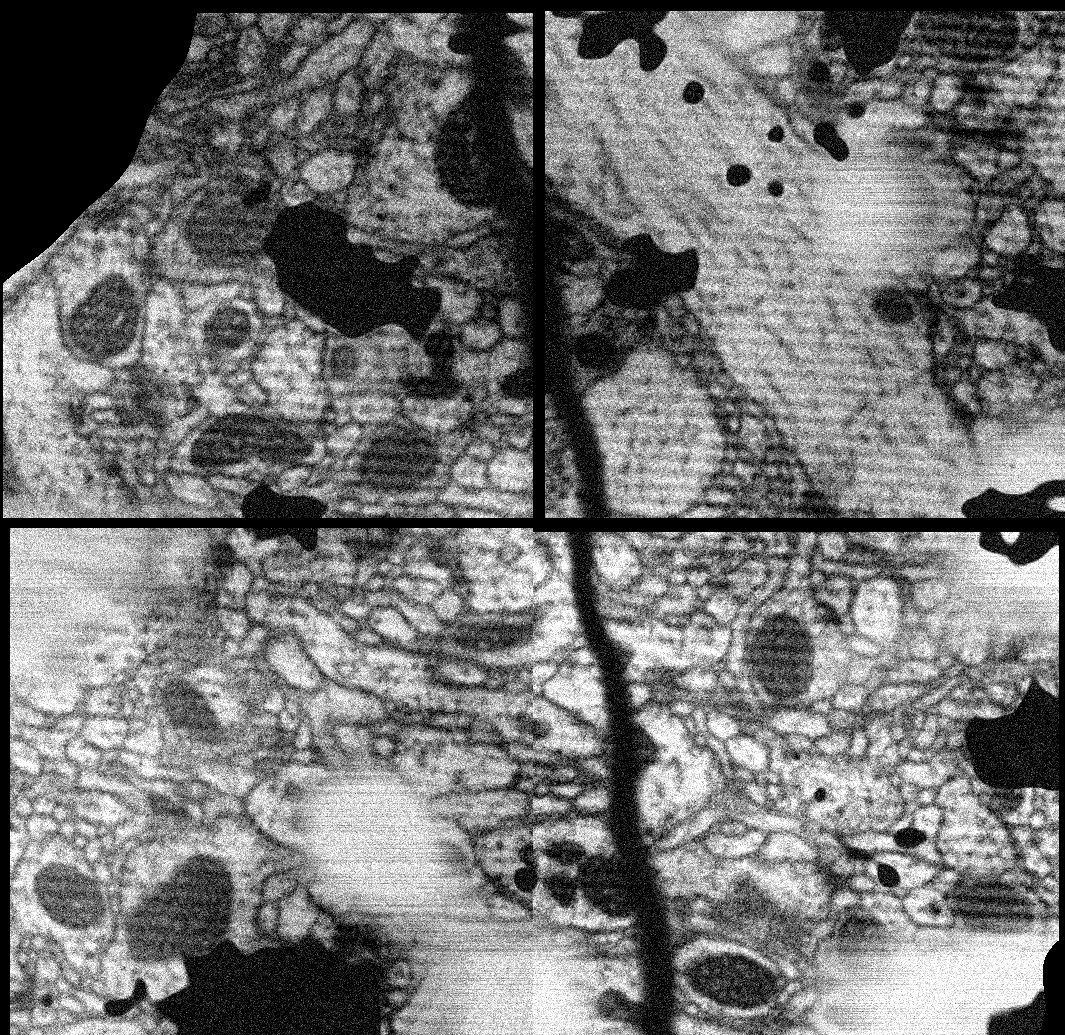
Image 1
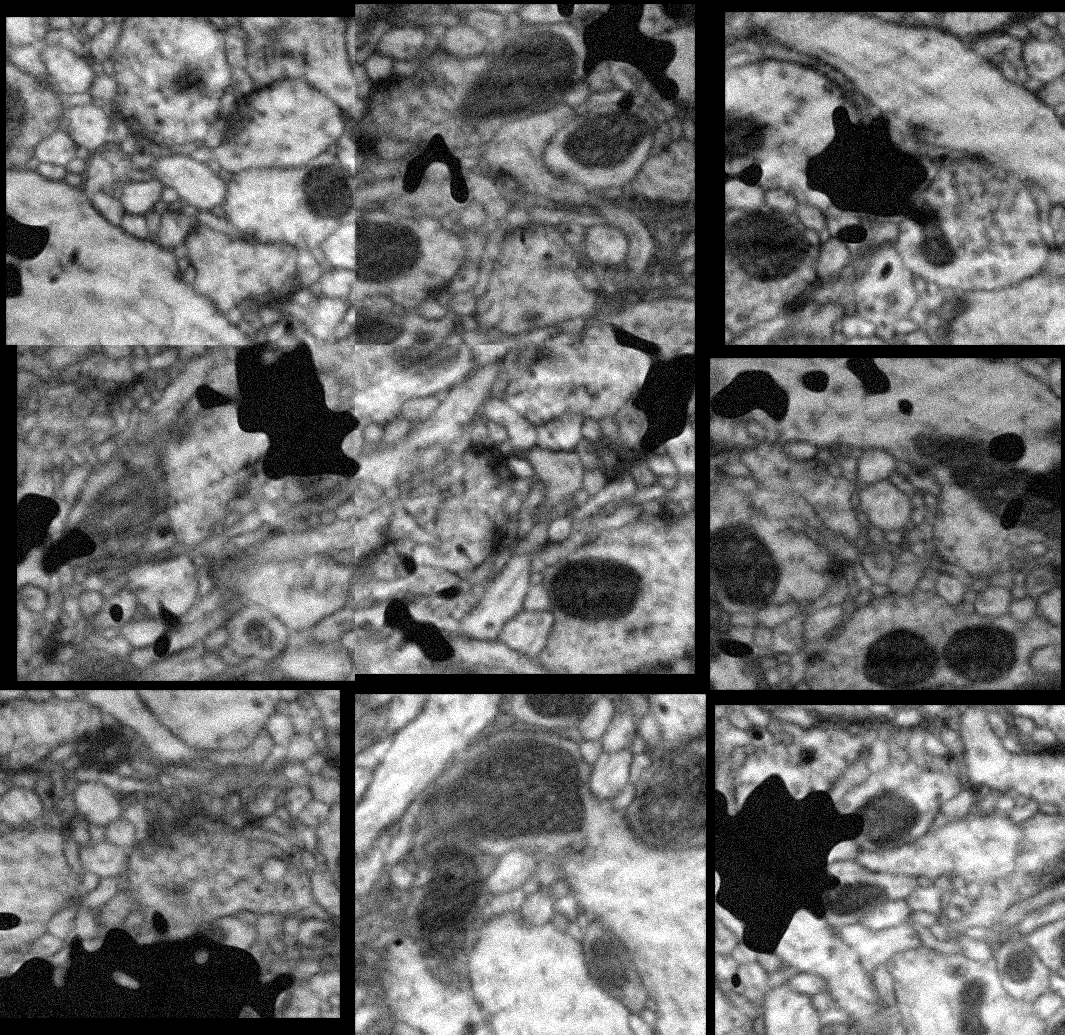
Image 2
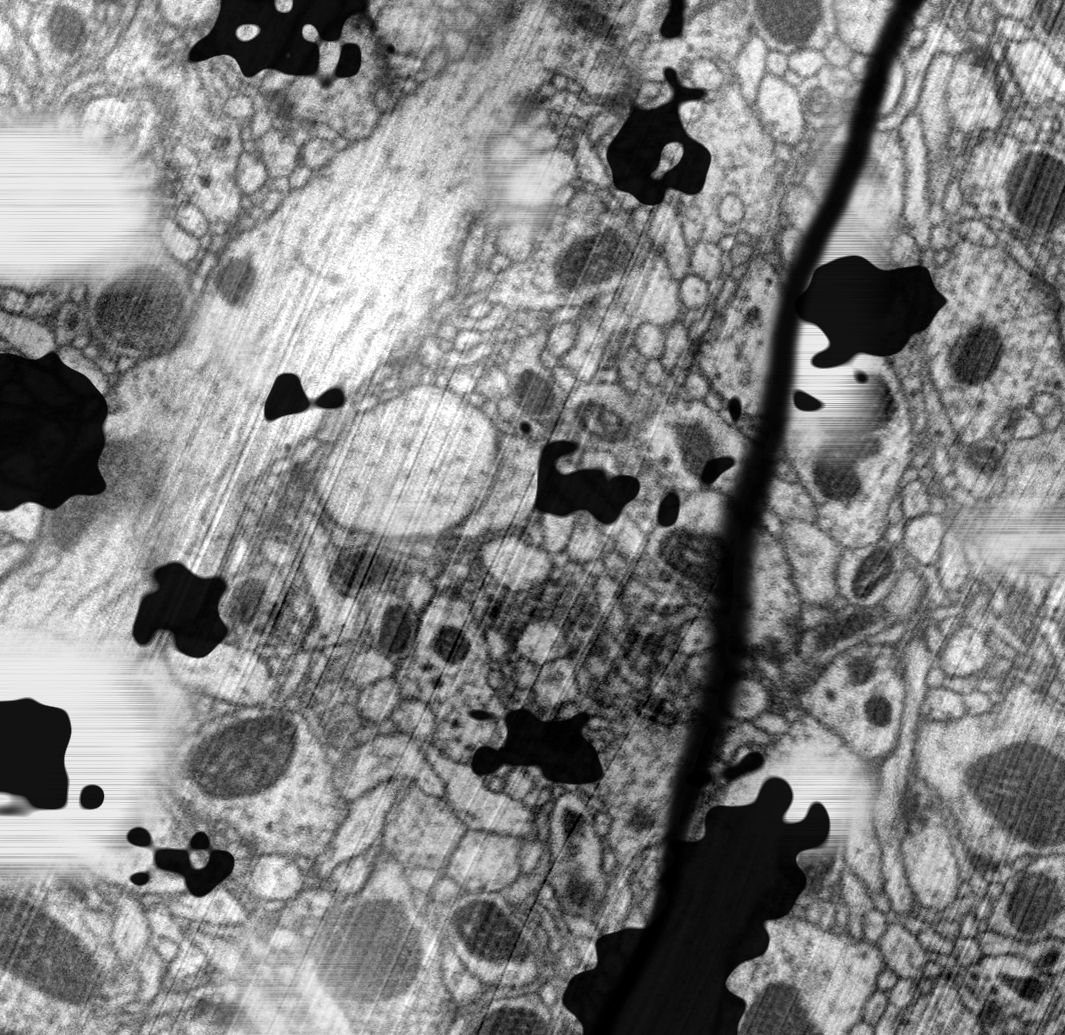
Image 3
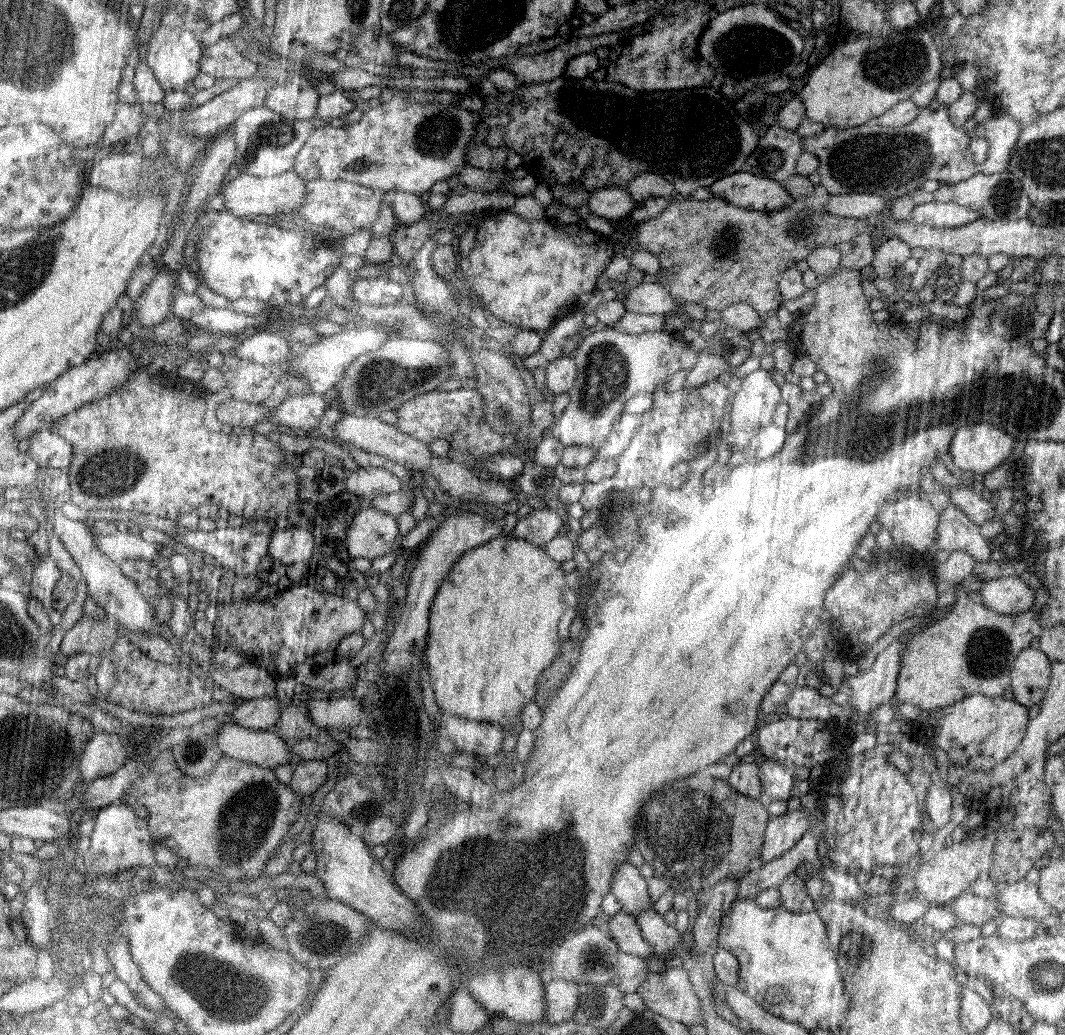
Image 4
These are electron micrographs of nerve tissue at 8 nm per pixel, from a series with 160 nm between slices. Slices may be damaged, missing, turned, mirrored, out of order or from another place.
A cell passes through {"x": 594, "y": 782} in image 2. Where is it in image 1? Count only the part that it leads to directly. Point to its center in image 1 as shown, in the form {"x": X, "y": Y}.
{"x": 865, "y": 126}

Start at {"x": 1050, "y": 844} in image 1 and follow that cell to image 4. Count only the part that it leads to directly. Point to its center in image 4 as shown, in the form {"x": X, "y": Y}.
{"x": 946, "y": 215}

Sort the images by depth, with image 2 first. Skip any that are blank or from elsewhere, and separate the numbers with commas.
2, 4, 3, 1

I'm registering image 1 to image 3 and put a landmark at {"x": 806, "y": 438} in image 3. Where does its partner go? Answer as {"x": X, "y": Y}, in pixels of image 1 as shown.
{"x": 579, "y": 837}

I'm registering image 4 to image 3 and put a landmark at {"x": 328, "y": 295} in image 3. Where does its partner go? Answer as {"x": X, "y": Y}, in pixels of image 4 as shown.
{"x": 673, "y": 654}

